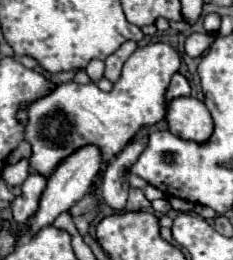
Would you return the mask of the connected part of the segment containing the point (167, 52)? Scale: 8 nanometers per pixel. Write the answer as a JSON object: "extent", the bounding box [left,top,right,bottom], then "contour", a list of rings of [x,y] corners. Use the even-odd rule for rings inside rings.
{"extent":[26,42,178,178],"contour":[[[158,42],[132,52],[122,68],[122,78],[114,82],[110,92],[100,92],[94,82],[84,86],[76,82],[58,84],[48,96],[36,100],[28,110],[26,140],[32,146],[32,156],[28,158],[30,174],[50,178],[50,174],[58,168],[58,162],[88,144],[98,146],[102,160],[110,164],[142,126],[154,126],[166,116],[164,94],[178,68],[178,52],[172,46]]]}

